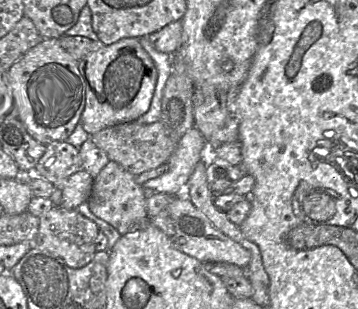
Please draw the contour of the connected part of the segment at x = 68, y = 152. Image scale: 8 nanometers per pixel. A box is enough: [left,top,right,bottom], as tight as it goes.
[35,139,82,190]

